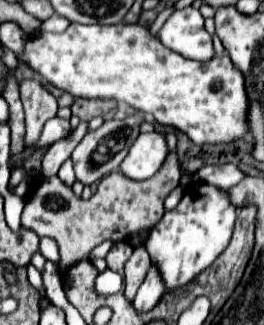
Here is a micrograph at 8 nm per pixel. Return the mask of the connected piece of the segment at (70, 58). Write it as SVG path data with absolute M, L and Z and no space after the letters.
M71 24L63 34L41 32L27 38L23 52L17 56L19 64L27 64L33 72L41 74L55 88L75 96L75 98L113 98L125 102L139 112L151 114L159 124L173 126L175 130L187 134L197 144L231 142L247 134L247 98L243 88L243 76L231 64L229 56L213 56L207 62L189 60L181 54L165 48L157 36L149 32L147 26L85 26Z

